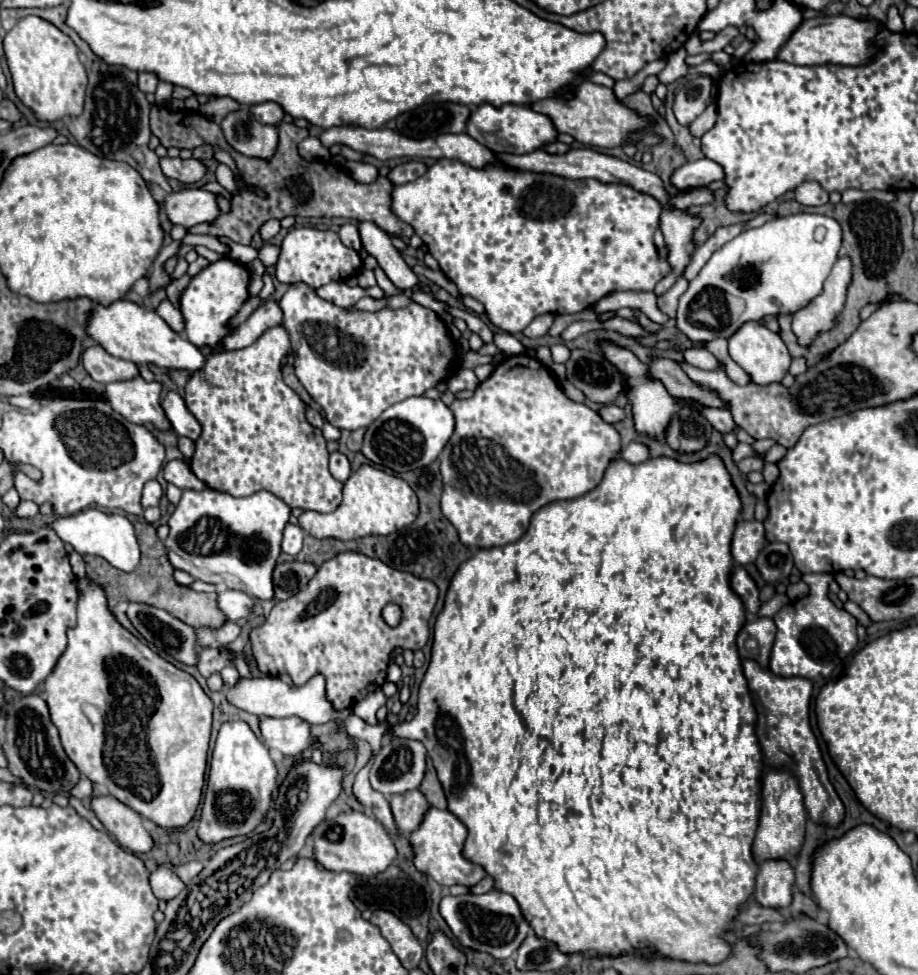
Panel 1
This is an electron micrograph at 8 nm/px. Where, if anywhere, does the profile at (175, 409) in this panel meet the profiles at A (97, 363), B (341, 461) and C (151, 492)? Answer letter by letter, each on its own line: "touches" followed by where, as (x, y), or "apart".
A: apart
B: apart
C: apart

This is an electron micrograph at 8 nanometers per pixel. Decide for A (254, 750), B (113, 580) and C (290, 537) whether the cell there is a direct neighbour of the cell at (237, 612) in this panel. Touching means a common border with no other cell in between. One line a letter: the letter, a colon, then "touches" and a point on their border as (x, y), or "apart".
A: apart
B: touches (219, 607)
C: apart

